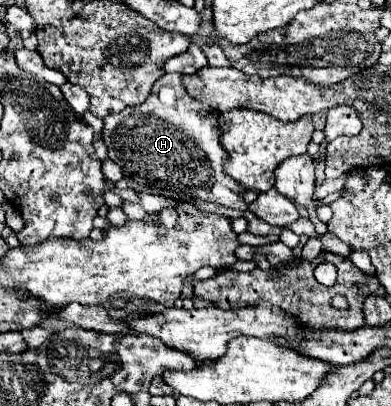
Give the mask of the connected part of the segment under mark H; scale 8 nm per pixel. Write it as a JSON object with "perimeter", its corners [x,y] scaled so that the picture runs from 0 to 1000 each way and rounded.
{"perimeter":[[[460,180],[414,185],[389,209],[368,254],[261,293],[261,347],[276,367],[276,387],[312,411],[338,466],[430,466],[624,525],[634,505],[619,490],[619,461],[568,421],[578,372],[568,372],[563,357],[558,273],[486,244],[460,195]]]}

